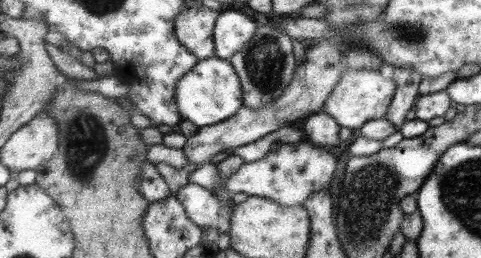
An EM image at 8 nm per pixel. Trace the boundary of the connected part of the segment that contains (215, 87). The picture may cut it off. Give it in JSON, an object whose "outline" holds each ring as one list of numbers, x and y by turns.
{"outline":[[212,57,198,61,198,65,177,83,176,107,184,120,194,122,197,127,206,127,232,118,243,108,243,89,234,65,226,59]]}

